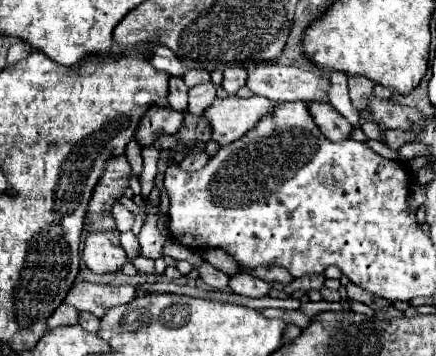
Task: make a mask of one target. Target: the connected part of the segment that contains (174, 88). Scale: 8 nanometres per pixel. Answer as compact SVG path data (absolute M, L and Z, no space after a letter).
M171 77L169 79L169 105L175 111L185 111L187 109L187 85L183 83L181 77Z

